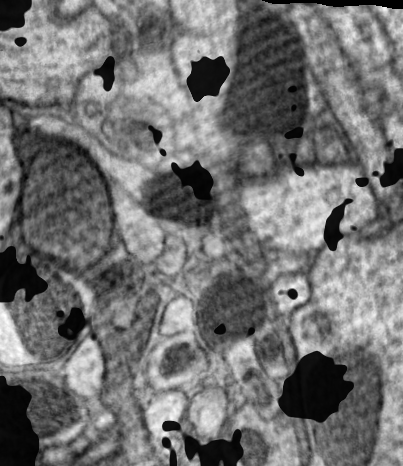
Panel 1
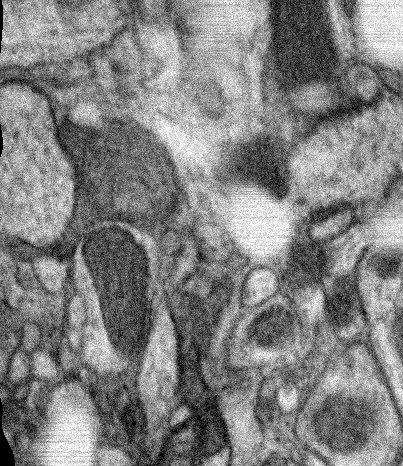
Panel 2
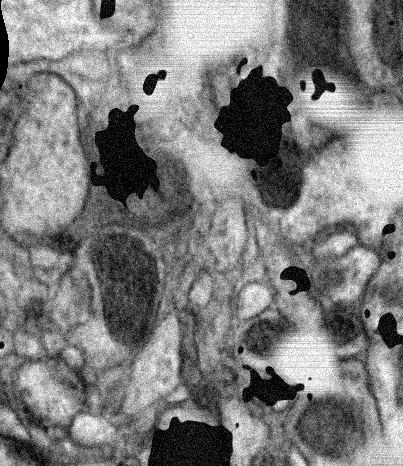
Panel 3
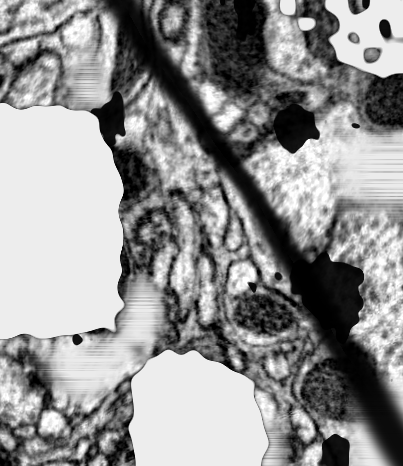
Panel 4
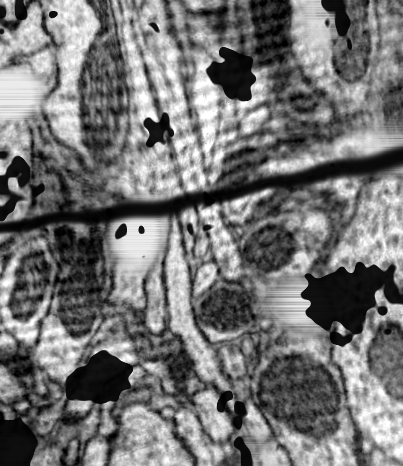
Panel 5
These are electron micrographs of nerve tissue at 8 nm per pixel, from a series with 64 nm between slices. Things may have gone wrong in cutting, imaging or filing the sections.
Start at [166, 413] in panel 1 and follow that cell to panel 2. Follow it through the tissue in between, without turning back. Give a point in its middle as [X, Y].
[247, 438]

